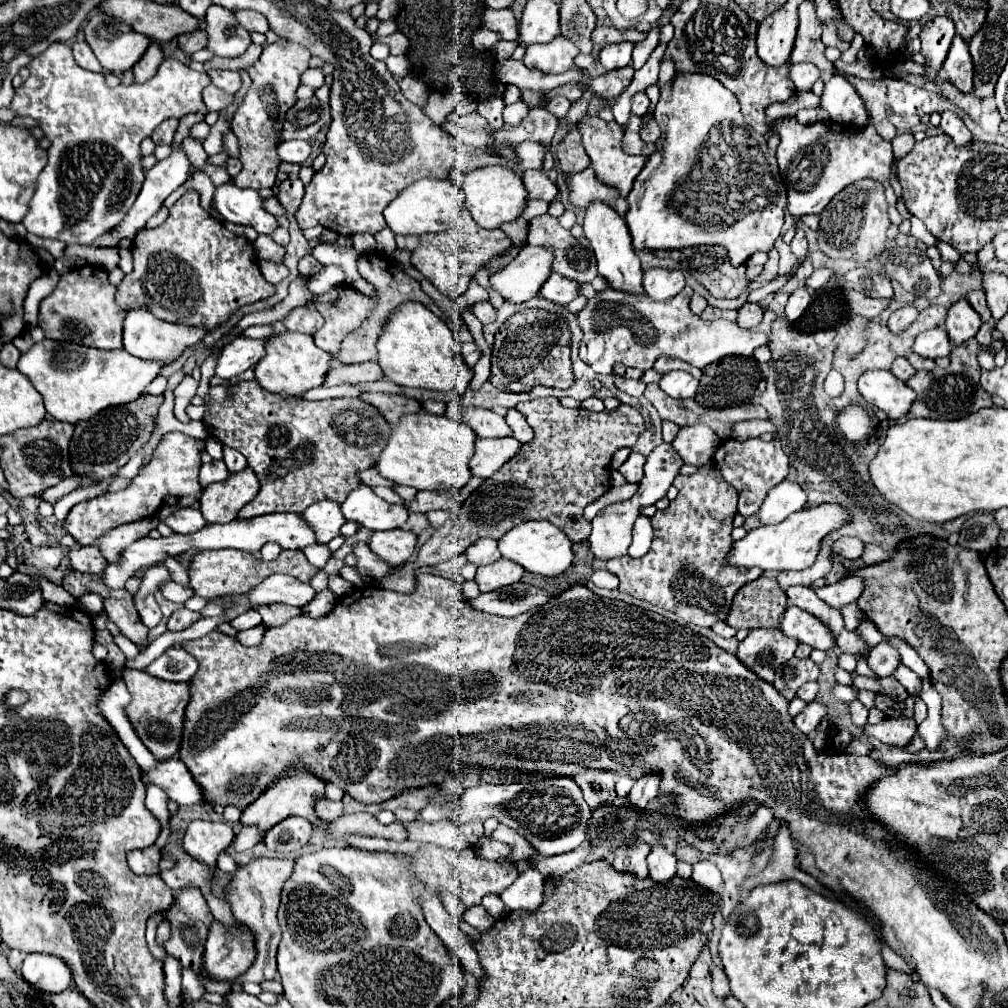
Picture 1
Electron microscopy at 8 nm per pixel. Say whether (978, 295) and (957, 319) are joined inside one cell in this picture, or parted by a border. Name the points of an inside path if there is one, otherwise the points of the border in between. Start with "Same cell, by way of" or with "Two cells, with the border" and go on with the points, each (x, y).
Two cells, with the border (966, 297), (966, 300), (968, 300), (968, 302), (974, 307), (974, 310), (978, 312), (983, 322)

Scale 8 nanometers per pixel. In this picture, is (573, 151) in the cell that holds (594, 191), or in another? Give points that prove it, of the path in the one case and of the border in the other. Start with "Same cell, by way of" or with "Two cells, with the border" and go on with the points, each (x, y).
Two cells, with the border (564, 175), (569, 175), (569, 173), (581, 172), (582, 170), (591, 167)

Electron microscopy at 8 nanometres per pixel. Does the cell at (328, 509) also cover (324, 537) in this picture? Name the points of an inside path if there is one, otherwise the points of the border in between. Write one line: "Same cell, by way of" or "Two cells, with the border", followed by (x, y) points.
Same cell, by way of (323, 514)

